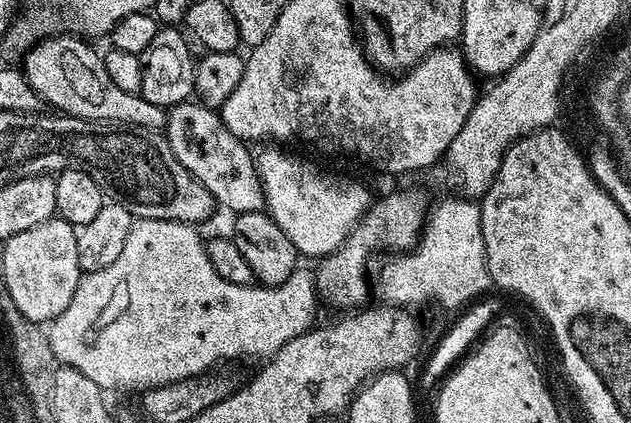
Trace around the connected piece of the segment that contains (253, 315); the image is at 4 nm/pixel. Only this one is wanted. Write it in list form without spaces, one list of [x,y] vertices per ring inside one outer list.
[[[136,219],[123,252],[105,268],[82,273],[71,304],[48,323],[47,338],[49,334],[49,346],[58,358],[56,361],[74,366],[102,388],[152,388],[180,378],[196,378],[213,368],[220,358],[268,359],[285,342],[314,325],[319,295],[310,271],[308,274],[304,268],[298,268],[278,286],[231,284],[211,264],[197,230],[196,225],[188,222]]]

